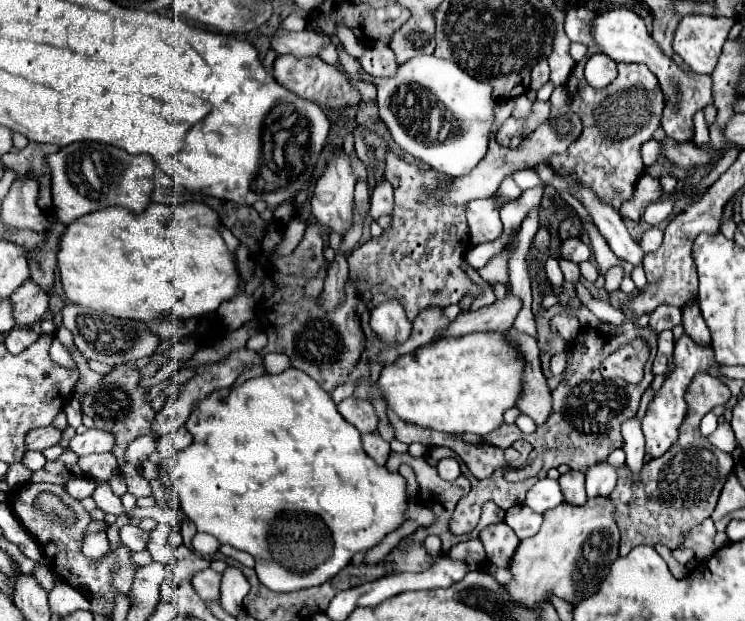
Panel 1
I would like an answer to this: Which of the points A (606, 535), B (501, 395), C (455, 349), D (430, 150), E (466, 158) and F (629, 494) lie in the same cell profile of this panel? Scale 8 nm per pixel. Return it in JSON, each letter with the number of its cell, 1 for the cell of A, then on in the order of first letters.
{"A":1,"B":2,"C":2,"D":3,"E":3,"F":4}

